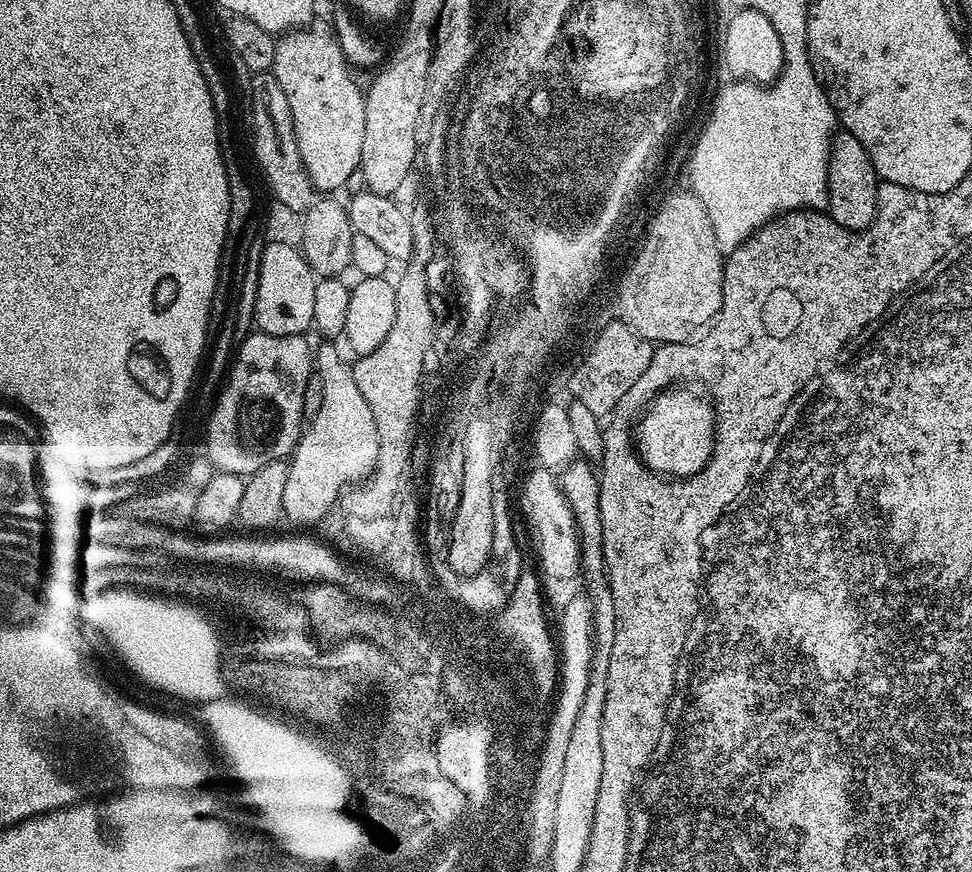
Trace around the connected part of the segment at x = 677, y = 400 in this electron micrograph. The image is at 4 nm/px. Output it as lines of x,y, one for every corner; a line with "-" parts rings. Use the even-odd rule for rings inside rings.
673,386
656,393
634,424
634,447
640,459
652,471
669,478
698,474
708,464
716,440
716,409
711,399
688,388

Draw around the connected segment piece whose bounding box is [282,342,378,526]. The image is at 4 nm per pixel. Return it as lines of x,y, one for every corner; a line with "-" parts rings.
320,342
314,348
314,372
322,382
322,406
318,406
318,414
307,421
301,431
300,441
287,465
288,477
286,490
282,490
283,519
292,524
310,524
316,526
320,519
337,503
336,495
343,493
349,486
371,476
378,458
378,426
374,426
374,414
370,414
370,406
366,406
366,398
362,398
362,390
358,390
358,382
354,382
352,364
340,357
335,343

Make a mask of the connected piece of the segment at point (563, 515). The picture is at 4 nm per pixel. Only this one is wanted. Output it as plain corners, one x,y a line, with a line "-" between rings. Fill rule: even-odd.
543,466
532,470
520,492
520,508
524,511
523,523
527,527
531,547
536,547
536,556
540,559
539,571
552,580
572,580
575,576
577,579
581,575
580,535
574,514
562,494
557,473

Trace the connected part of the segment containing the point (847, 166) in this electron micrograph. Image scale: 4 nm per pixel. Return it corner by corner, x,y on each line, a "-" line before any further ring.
843,130
832,137
832,153
828,163
828,206
827,213
838,226
846,226
851,232
862,232
876,217
876,199
881,181
870,162
870,154
854,138
854,134

